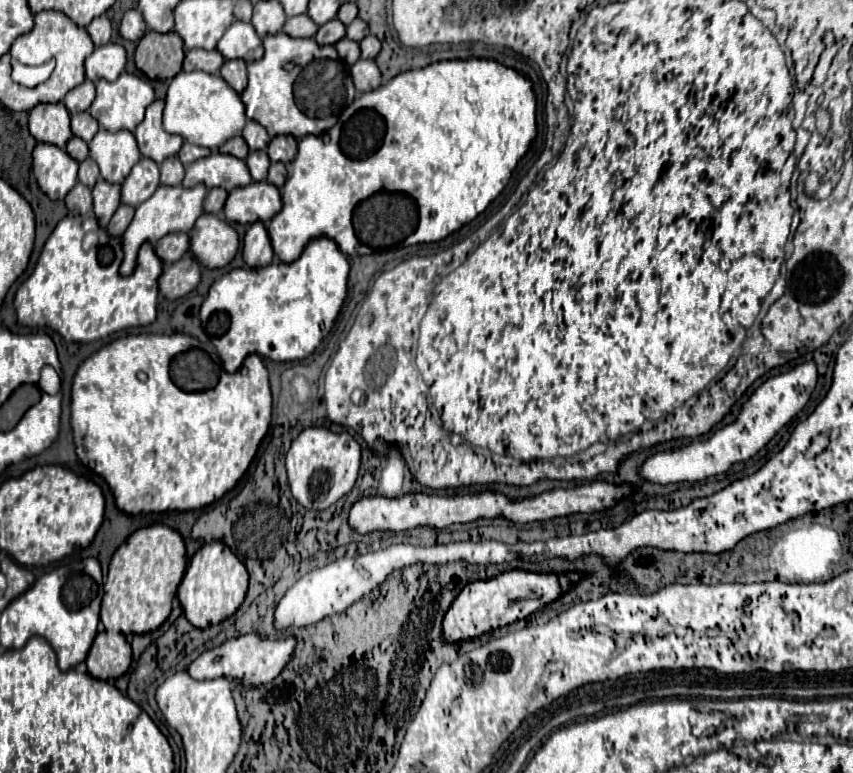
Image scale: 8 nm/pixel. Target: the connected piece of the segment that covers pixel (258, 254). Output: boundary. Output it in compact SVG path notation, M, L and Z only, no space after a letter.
M254 222L244 236L244 262L250 268L258 268L258 266L268 266L274 260L274 252L272 252L272 244L270 244L270 236L268 230L262 222Z

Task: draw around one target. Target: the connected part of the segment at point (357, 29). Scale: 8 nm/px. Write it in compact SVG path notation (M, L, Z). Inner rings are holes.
M356 18L356 20L350 22L348 28L346 28L346 38L356 40L356 42L360 42L366 34L368 34L368 24L366 24L362 18Z

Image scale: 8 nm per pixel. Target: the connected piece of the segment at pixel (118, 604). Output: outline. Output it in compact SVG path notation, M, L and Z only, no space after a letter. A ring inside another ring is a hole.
M162 524L136 530L112 556L104 584L100 620L108 630L126 636L156 630L172 610L176 588L186 570L186 548L182 536Z

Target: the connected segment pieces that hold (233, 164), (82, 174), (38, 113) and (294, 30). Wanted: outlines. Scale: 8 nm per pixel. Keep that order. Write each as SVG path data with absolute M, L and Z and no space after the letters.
M212 152L206 158L200 158L198 162L192 162L186 168L186 178L182 186L192 188L196 184L204 184L206 188L222 186L224 190L232 190L238 186L250 184L250 172L244 160L234 158L230 154Z
M86 158L84 162L80 162L80 172L78 172L78 180L86 186L94 186L96 180L100 176L100 170L98 170L98 164L92 160L92 158Z
M62 102L58 104L38 104L30 112L30 134L38 142L48 142L58 148L64 148L72 138L70 114Z
M298 14L286 20L286 26L282 28L292 38L312 38L318 32L318 24L308 14Z

